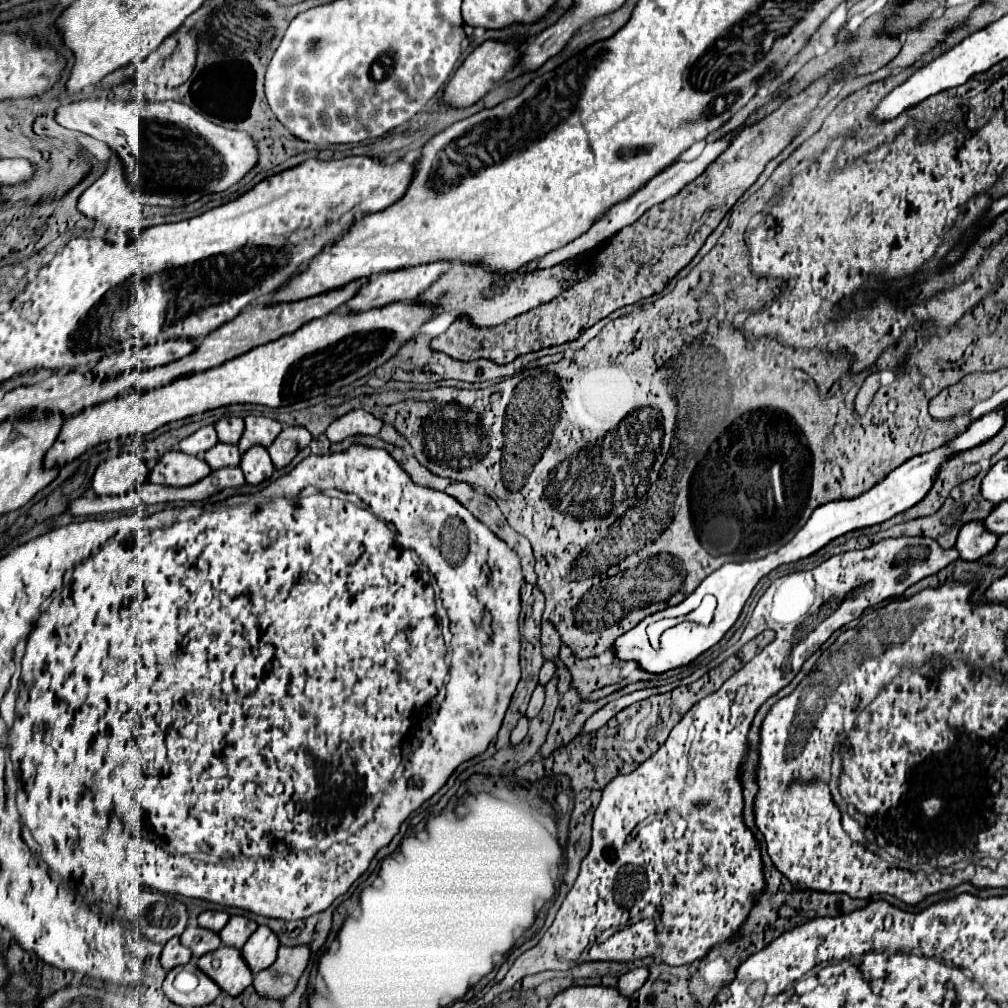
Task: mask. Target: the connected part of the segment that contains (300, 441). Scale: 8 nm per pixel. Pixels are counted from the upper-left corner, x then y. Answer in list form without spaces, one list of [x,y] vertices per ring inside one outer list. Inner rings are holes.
[[[284,425],[284,429],[280,431],[280,437],[276,437],[276,441],[268,447],[268,453],[272,457],[274,467],[286,467],[294,455],[298,453],[298,449],[304,449],[310,443],[312,435],[308,433],[308,429],[300,429]]]

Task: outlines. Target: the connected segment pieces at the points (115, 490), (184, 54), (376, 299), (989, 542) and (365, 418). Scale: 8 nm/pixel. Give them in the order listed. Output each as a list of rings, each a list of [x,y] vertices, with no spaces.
[[[120,453],[102,461],[90,481],[98,495],[120,495],[144,483],[148,467],[136,453]]]
[[[184,29],[182,33],[176,33],[174,37],[178,45],[174,53],[162,61],[160,71],[154,77],[156,83],[162,83],[166,87],[182,85],[190,77],[196,63],[196,37],[188,29]]]
[[[434,261],[430,265],[414,265],[408,269],[396,269],[394,273],[372,275],[370,283],[362,287],[346,307],[350,311],[366,311],[394,301],[414,299],[424,293],[424,289],[428,289],[428,285],[432,285],[448,265],[450,261]]]
[[[970,521],[962,525],[954,549],[964,561],[976,561],[978,557],[984,557],[994,549],[996,539],[998,535],[988,533],[980,521]]]
[[[354,409],[354,411],[346,413],[344,417],[338,417],[326,429],[326,435],[332,443],[336,443],[336,441],[342,441],[352,435],[378,435],[382,427],[384,427],[382,419],[374,417],[372,413],[368,413],[364,409]]]

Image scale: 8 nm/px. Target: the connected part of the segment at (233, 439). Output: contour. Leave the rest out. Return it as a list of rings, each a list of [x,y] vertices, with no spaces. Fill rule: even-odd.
[[[222,417],[214,427],[222,443],[238,443],[244,429],[244,421],[240,417]]]

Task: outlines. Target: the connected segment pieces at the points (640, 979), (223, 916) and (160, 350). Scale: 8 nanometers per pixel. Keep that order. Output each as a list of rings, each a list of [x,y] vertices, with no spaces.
[[[640,967],[640,969],[632,969],[628,973],[624,973],[620,979],[618,979],[618,985],[616,989],[624,995],[624,997],[630,997],[634,991],[638,991],[642,987],[642,983],[646,981],[648,977],[648,969]]]
[[[204,911],[198,915],[198,925],[204,929],[212,929],[212,931],[220,931],[228,921],[228,913],[224,911]]]
[[[158,341],[156,345],[146,345],[138,351],[138,369],[152,369],[158,365],[172,363],[186,357],[196,349],[200,341]]]

